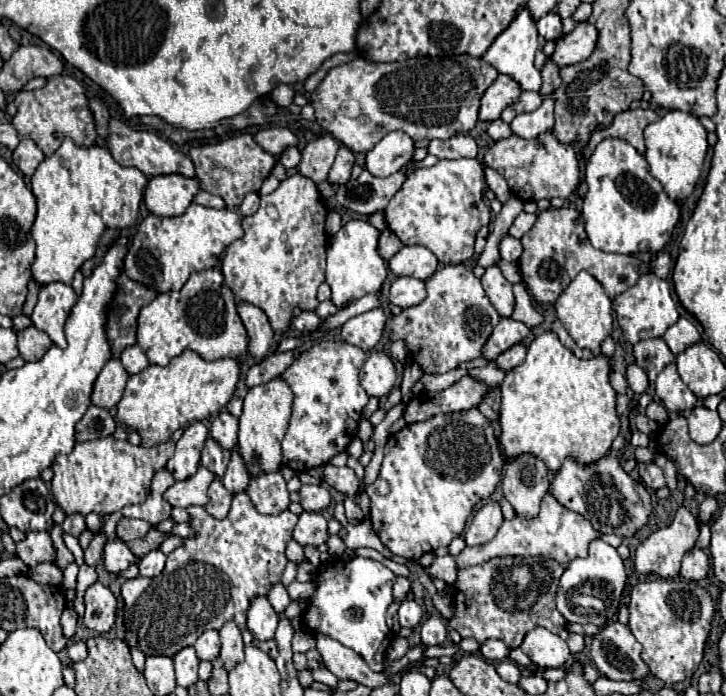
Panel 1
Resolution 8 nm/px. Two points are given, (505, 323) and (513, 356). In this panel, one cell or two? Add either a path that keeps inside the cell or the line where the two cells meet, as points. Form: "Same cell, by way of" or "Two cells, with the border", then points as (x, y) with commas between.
Two cells, with the border (496, 359), (502, 352), (511, 348), (514, 344), (526, 342)

